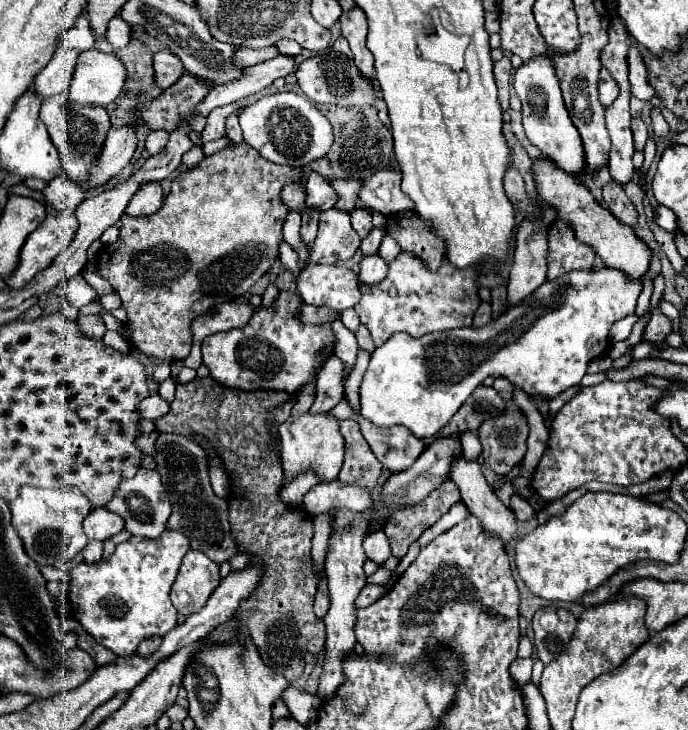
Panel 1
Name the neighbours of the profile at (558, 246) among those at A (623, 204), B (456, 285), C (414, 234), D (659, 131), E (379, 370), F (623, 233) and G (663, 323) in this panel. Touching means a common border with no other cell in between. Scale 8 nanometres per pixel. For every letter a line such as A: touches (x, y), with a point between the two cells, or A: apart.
A: apart
B: apart
C: apart
D: apart
E: touches (569, 272)
F: touches (576, 237)
G: apart

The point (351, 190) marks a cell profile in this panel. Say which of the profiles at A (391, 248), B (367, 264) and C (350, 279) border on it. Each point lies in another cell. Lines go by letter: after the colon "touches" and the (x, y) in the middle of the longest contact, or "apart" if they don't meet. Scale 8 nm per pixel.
A: apart
B: apart
C: apart

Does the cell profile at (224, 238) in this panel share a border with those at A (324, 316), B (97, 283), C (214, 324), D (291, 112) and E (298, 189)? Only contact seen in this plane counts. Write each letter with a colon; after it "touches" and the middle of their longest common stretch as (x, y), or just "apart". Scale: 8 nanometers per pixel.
A: apart
B: touches (102, 277)
C: touches (191, 329)
D: touches (266, 158)
E: touches (280, 195)

